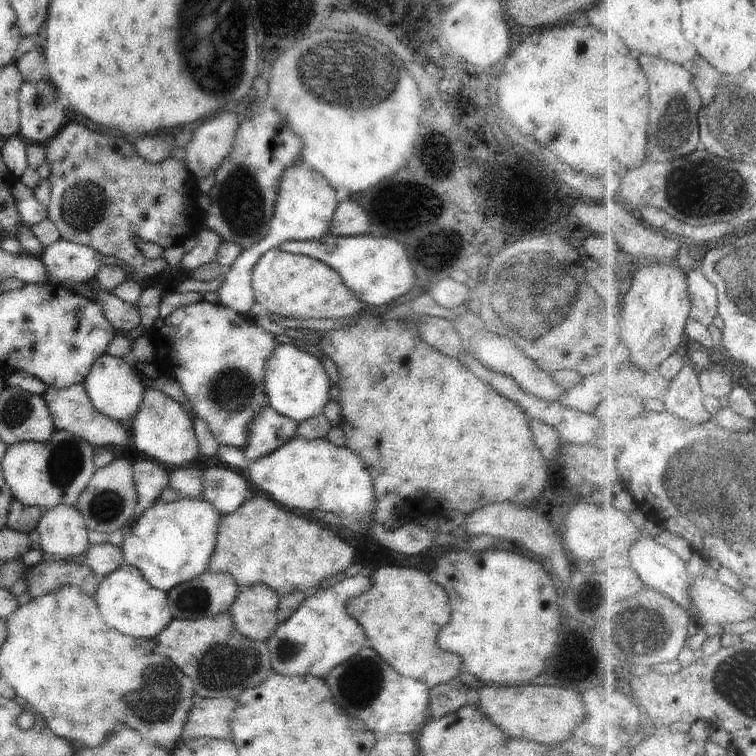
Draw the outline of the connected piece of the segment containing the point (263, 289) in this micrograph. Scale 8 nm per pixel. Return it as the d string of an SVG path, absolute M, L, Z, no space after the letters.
M278 250L266 251L256 262L251 274L256 300L269 314L285 318L349 318L360 314L364 304L324 262L302 254Z

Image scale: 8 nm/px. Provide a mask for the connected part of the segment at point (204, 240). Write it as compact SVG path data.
M198 229L195 233L198 242L190 252L184 254L178 267L182 270L194 270L199 266L208 264L215 260L218 246L223 240L212 229Z

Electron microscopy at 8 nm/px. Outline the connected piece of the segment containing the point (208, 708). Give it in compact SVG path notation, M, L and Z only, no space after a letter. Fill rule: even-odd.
M195 699L184 724L181 740L186 742L192 738L230 739L231 717L236 706L236 699Z

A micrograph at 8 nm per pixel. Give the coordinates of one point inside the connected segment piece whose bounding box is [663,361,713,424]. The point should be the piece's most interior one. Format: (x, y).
(686, 398)

